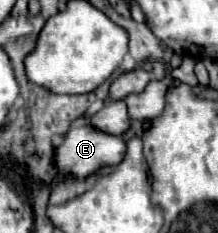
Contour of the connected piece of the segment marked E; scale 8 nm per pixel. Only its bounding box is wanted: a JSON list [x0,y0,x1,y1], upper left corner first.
[53,125,125,179]

